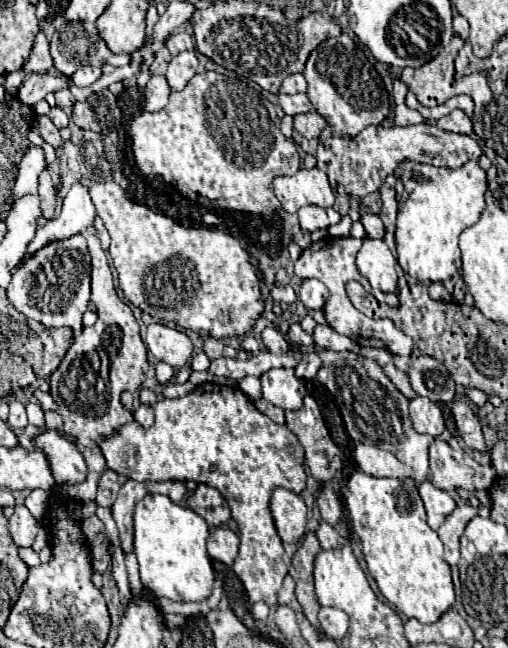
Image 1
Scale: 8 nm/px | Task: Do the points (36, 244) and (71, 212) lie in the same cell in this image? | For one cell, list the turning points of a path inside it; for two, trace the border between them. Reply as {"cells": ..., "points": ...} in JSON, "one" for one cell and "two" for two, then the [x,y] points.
{"cells":"one","points":[[53,228]]}

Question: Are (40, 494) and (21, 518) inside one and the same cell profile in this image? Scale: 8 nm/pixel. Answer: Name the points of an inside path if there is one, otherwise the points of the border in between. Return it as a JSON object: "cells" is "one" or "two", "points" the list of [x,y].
{"cells":"two","points":[[24,505],[28,508],[28,511],[30,511],[30,513],[32,513],[32,515],[40,522]]}

